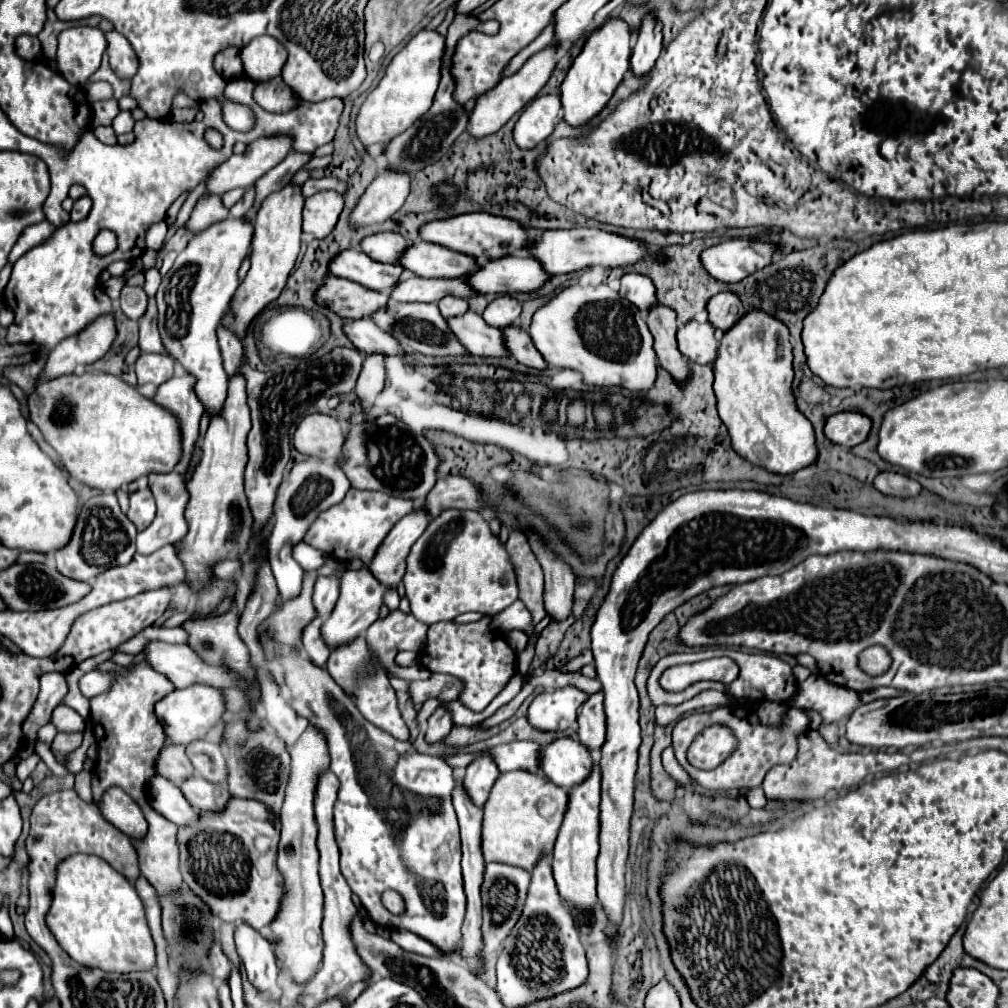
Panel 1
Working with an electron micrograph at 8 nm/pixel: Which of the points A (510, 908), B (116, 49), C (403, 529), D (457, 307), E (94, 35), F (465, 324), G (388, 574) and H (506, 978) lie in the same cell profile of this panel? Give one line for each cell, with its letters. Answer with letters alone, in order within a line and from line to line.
A
B
C G
D
E
F
H

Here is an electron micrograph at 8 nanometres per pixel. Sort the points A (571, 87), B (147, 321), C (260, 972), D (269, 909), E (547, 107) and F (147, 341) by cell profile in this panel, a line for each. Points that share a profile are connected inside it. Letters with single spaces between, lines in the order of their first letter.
A
B F
C
D
E

